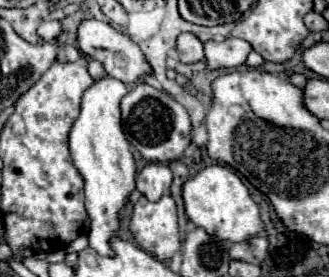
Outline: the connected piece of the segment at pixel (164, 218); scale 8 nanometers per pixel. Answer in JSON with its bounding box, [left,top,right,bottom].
[128,194,180,260]

